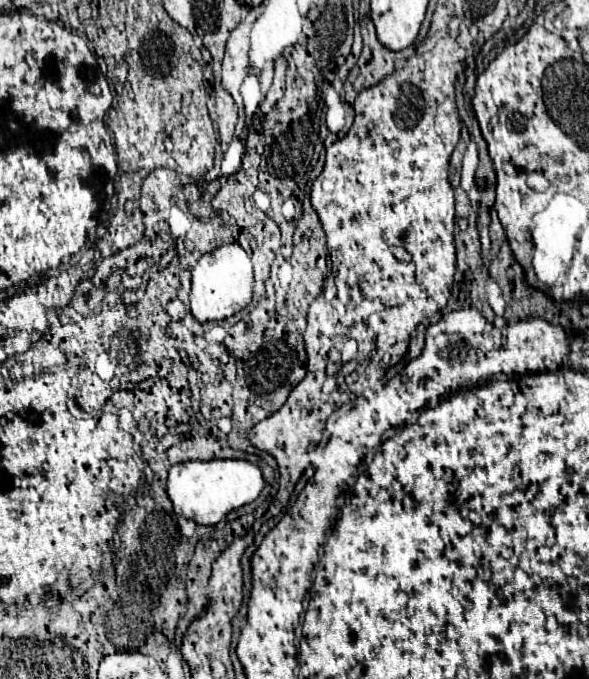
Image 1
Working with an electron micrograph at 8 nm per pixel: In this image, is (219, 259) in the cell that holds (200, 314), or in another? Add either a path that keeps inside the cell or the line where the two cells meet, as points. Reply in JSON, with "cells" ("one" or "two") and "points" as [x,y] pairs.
{"cells":"one","points":[[217,296]]}

